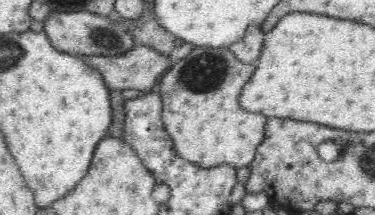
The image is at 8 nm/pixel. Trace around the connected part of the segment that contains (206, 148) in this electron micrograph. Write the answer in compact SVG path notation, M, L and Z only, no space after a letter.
M194 46L184 58L172 63L161 76L159 95L162 101L162 125L173 142L174 151L200 169L212 169L227 164L235 169L249 167L256 147L262 142L265 117L243 111L238 103L238 94L245 81L251 77L255 64L243 63L229 47L211 48Z

